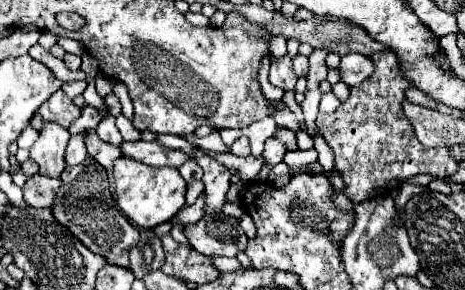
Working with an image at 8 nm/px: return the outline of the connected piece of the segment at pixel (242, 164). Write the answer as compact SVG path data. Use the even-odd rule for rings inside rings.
M201 149L205 155L217 159L219 163L223 163L225 167L229 167L233 173L237 173L241 177L241 181L255 181L257 173L261 171L261 167L265 165L265 159L253 159L253 157L247 157L247 159L239 159L235 157L233 153L213 153L206 149Z

